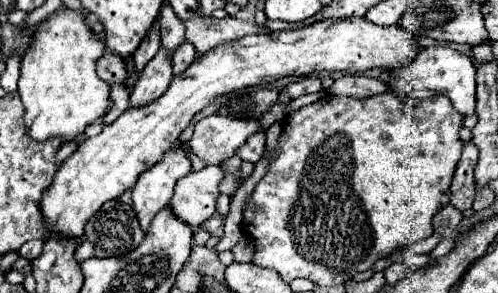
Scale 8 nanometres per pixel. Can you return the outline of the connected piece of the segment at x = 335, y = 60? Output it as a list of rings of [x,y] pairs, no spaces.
[[[343,18],[343,20],[321,20],[305,28],[297,30],[283,30],[283,32],[269,32],[269,34],[253,34],[245,36],[237,42],[229,42],[225,46],[217,46],[215,50],[207,52],[205,56],[197,58],[181,76],[175,76],[171,80],[171,86],[167,92],[157,98],[157,102],[151,102],[143,108],[129,108],[125,114],[121,114],[113,124],[105,126],[101,134],[87,138],[81,142],[77,152],[67,158],[59,170],[55,172],[55,182],[49,190],[45,190],[41,200],[41,210],[47,220],[47,226],[51,234],[59,234],[61,238],[81,238],[85,222],[109,200],[119,198],[125,190],[129,190],[139,174],[155,166],[161,156],[177,142],[179,134],[189,126],[191,118],[201,112],[211,100],[215,100],[221,94],[229,94],[233,90],[241,90],[245,86],[261,86],[271,84],[277,78],[283,76],[307,76],[317,70],[349,70],[349,72],[365,72],[371,68],[405,68],[407,62],[413,62],[413,58],[419,52],[419,42],[413,34],[407,30],[401,30],[401,26],[375,26],[371,22],[365,22],[363,18]]]

